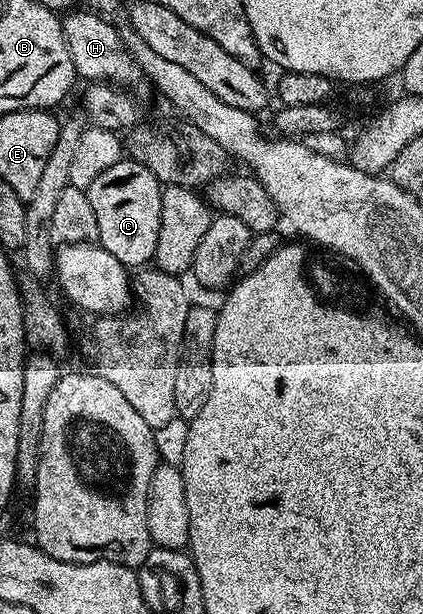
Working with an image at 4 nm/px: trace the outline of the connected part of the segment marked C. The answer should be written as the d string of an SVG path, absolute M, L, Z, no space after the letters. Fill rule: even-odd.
M123 159L96 175L86 190L92 212L96 214L97 244L108 251L108 255L116 255L122 265L146 267L155 260L162 223L163 188L148 167L133 159Z

